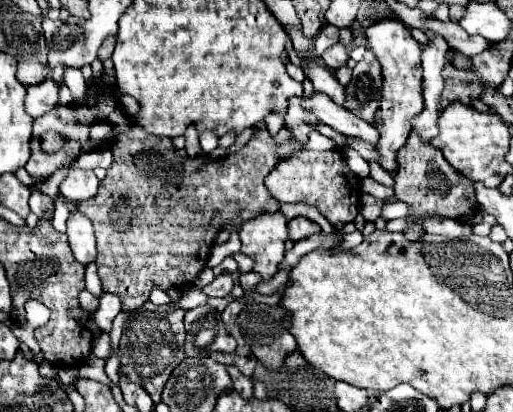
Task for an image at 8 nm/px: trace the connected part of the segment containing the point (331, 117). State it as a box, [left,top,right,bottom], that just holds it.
[303,92,379,146]

